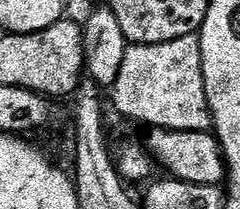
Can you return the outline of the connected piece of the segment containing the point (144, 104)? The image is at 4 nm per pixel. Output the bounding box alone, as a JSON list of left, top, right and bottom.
[110,34,212,132]

